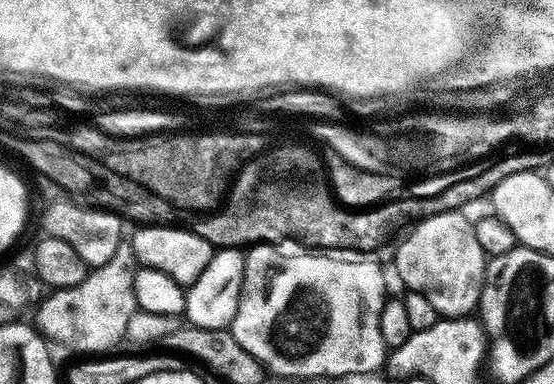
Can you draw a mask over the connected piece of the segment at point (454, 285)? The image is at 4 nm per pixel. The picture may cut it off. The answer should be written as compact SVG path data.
M461 211L440 213L416 222L404 234L406 237L402 239L401 246L397 249L397 277L406 285L404 288L426 297L431 302L431 307L435 307L438 315L445 319L469 317L475 309L475 291L480 290L485 281L487 256L476 239L474 222L470 219L468 221L465 215Z

